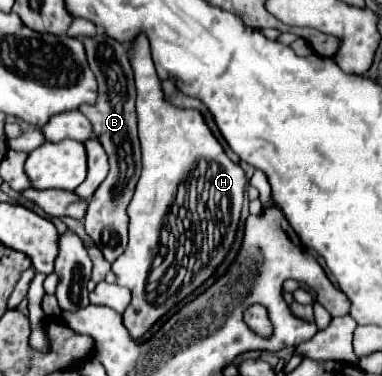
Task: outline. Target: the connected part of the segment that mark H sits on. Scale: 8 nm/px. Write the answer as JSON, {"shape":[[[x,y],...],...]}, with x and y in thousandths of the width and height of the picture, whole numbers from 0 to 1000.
{"shape":[[[372,85],[335,138],[361,250],[372,468],[335,548],[340,638],[325,676],[293,702],[293,723],[309,734],[314,761],[346,771],[346,809],[319,846],[340,894],[361,904],[414,846],[550,739],[586,691],[613,644],[649,473],[628,436],[592,415],[524,293],[435,277],[419,234],[424,213],[408,202],[387,101]]]}

